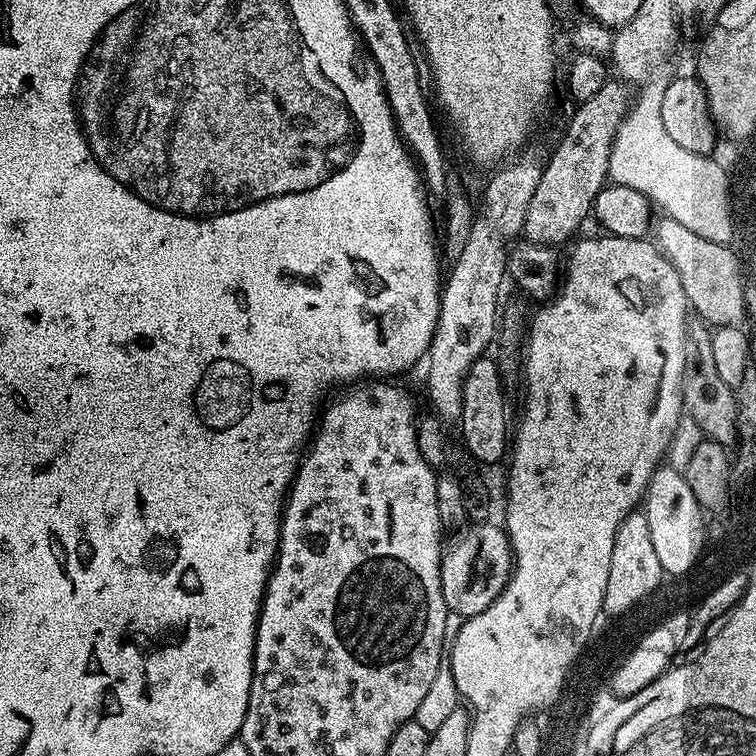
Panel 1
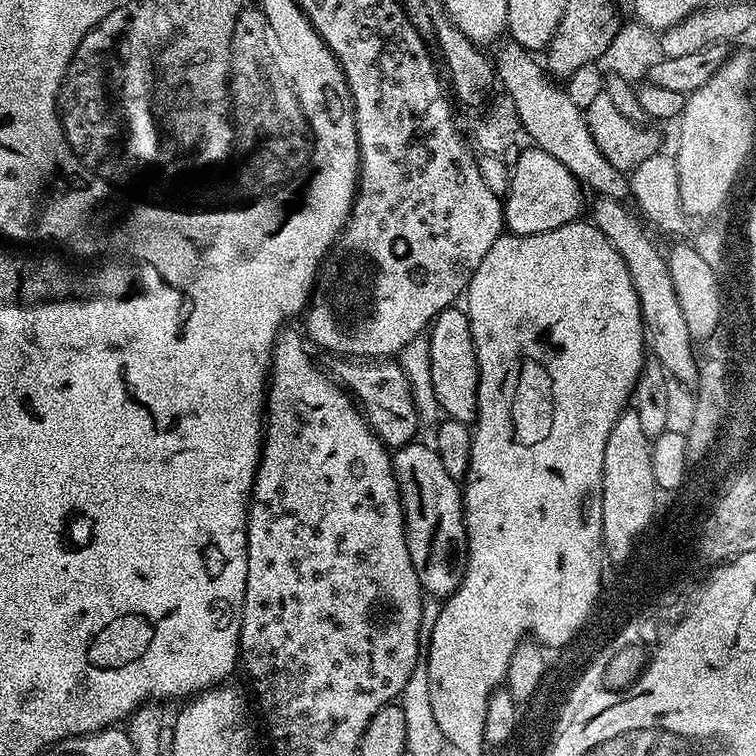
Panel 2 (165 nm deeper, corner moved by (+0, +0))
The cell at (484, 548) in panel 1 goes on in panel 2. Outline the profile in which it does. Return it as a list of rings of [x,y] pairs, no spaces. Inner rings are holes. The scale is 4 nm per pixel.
[[[413,442],[393,453],[392,469],[403,502],[404,529],[410,560],[421,588],[429,597],[447,599],[462,579],[458,552],[467,545],[463,489],[450,477],[442,458],[431,445]]]

